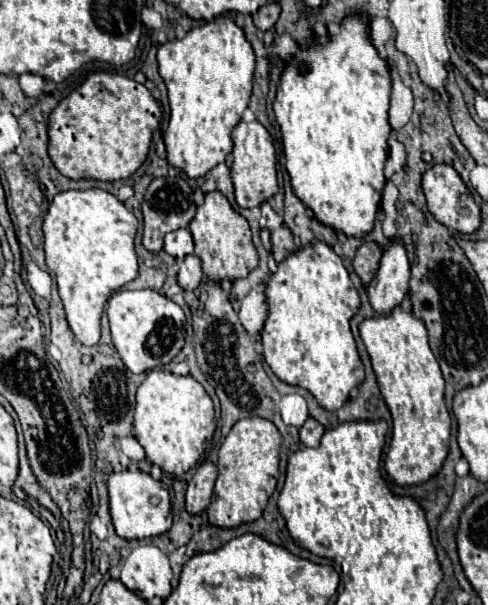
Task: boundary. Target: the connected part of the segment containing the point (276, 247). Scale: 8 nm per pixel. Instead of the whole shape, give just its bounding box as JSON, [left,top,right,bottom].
[272,226,294,264]

